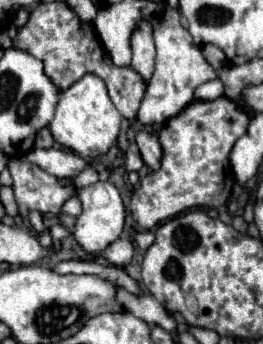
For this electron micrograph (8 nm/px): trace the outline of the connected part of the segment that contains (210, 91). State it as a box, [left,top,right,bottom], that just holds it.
[195,80,223,100]

